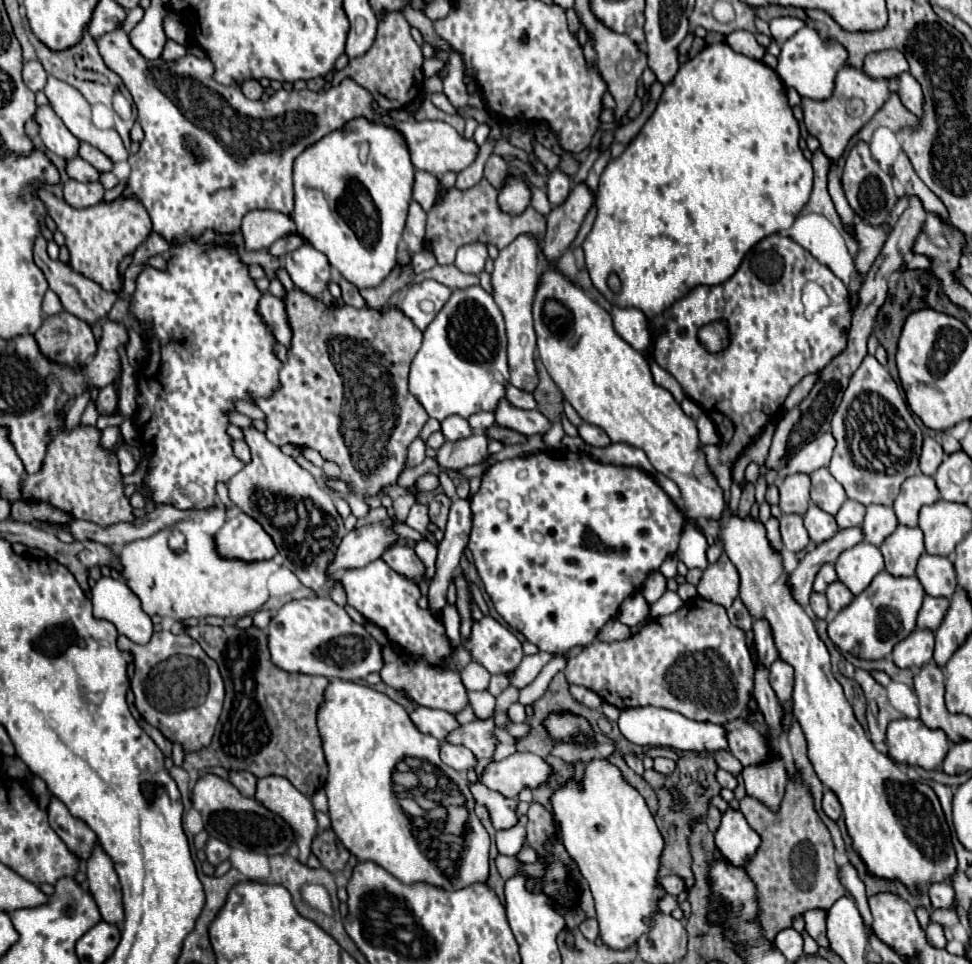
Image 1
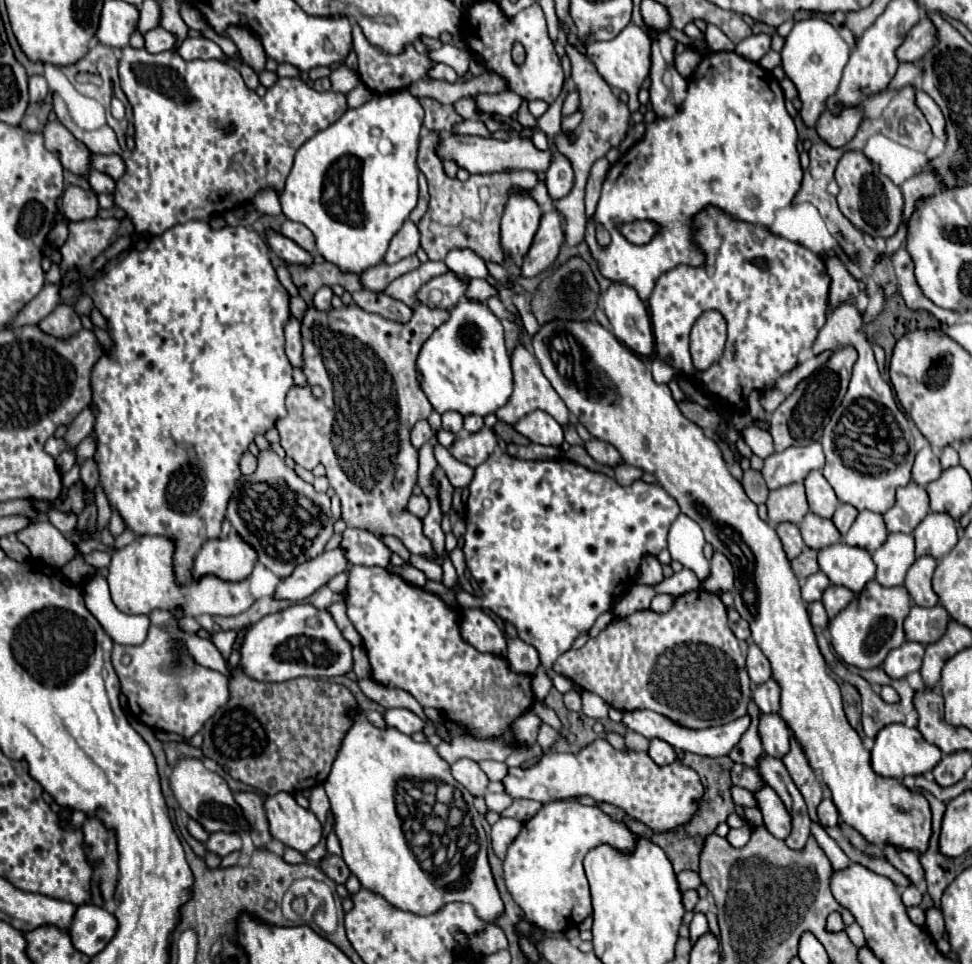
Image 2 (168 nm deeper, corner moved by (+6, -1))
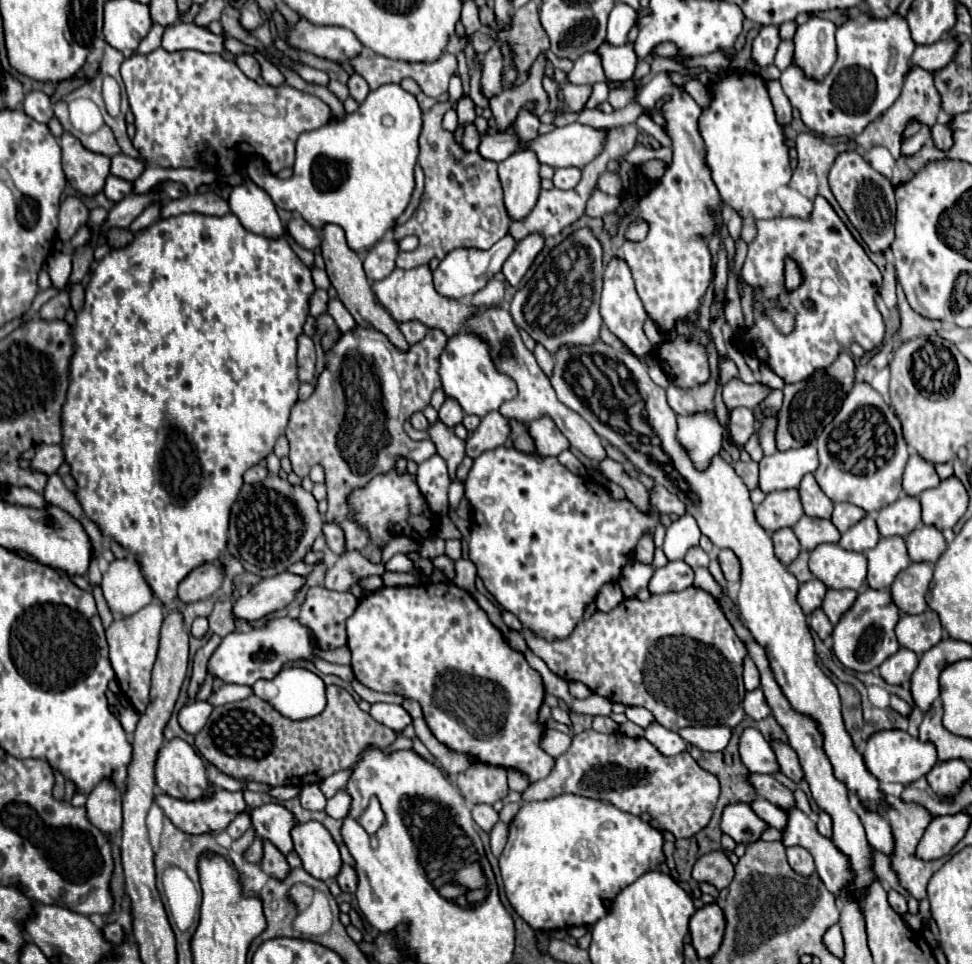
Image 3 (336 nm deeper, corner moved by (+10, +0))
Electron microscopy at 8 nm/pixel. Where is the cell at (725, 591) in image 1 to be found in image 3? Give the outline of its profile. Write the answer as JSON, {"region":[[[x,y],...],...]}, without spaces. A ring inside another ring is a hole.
{"region":[[[720,550],[718,562],[720,562],[720,568],[724,572],[724,578],[730,584],[736,584],[740,580],[740,564],[736,562],[736,556],[732,554],[732,550]]]}

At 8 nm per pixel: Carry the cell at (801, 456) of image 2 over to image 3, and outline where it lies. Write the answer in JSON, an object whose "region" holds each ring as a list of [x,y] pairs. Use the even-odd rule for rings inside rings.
{"region":[[[808,444],[802,448],[776,452],[760,460],[760,490],[774,492],[786,488],[798,488],[804,474],[818,468],[816,446]]]}

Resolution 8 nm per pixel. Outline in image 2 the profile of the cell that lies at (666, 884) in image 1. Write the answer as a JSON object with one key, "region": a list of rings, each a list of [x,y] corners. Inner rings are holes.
{"region":[[[682,871],[678,875],[678,883],[682,891],[688,891],[688,889],[698,889],[702,885],[702,879],[698,871]]]}

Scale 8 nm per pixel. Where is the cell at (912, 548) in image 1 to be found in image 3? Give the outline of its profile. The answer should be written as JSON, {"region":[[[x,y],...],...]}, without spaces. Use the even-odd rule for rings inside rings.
{"region":[[[890,536],[882,538],[872,550],[866,552],[868,558],[868,584],[876,590],[888,590],[894,578],[910,566],[910,556],[906,552],[904,538]]]}

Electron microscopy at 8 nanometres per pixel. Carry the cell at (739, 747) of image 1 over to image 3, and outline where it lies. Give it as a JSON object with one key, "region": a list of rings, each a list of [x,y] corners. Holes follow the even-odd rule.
{"region":[[[790,846],[790,848],[786,848],[786,854],[788,854],[790,866],[792,866],[798,874],[808,876],[808,874],[816,872],[814,862],[812,862],[812,856],[808,854],[806,848],[802,848],[802,846]]]}

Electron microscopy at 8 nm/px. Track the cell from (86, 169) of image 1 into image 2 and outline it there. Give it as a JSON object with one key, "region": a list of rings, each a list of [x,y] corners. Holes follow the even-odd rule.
{"region":[[[90,171],[90,177],[88,177],[88,183],[92,185],[92,189],[96,193],[106,193],[106,195],[112,195],[114,189],[116,189],[116,181],[112,177],[108,177],[106,173],[100,173],[100,171]]]}

